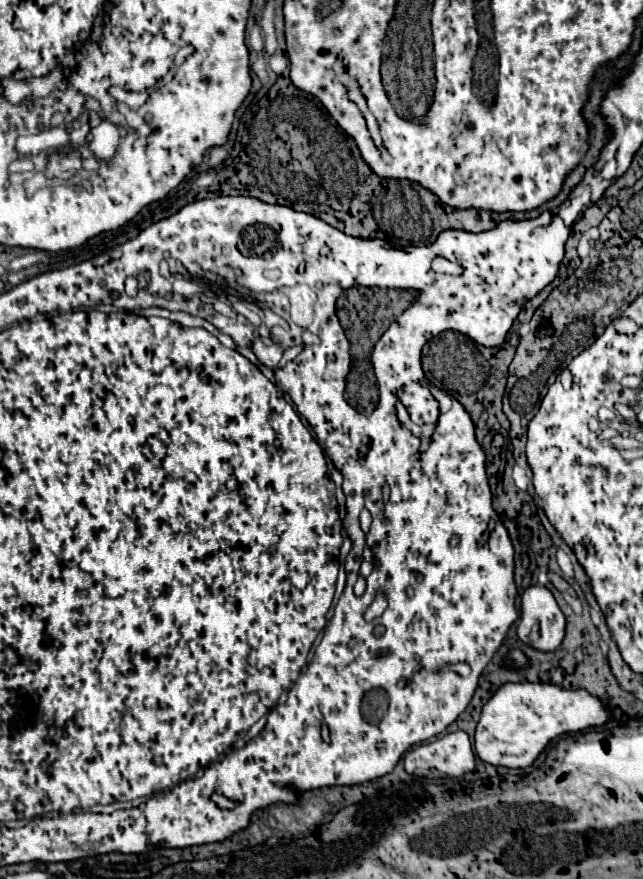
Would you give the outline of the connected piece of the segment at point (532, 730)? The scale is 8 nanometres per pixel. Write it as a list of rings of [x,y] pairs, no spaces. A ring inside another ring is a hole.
[[[505,682],[481,710],[475,730],[475,752],[483,762],[493,766],[527,768],[559,734],[601,726],[609,718],[609,708],[585,690],[563,690],[553,684]]]

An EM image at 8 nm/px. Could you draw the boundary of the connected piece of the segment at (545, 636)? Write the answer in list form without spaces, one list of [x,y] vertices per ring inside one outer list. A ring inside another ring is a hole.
[[[529,586],[521,596],[519,638],[541,652],[552,652],[565,636],[566,618],[553,594],[543,586]]]

